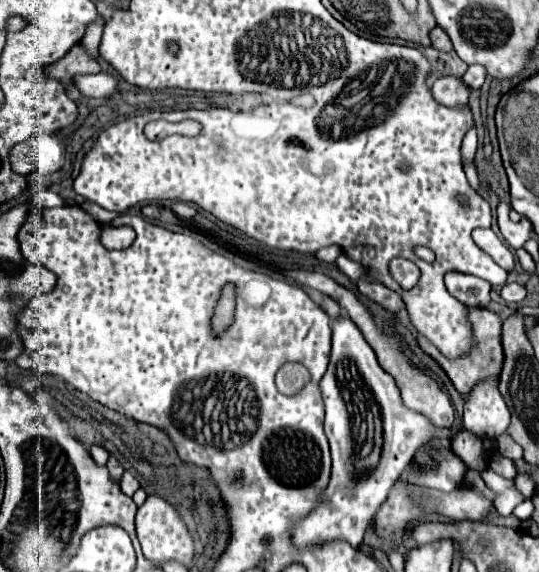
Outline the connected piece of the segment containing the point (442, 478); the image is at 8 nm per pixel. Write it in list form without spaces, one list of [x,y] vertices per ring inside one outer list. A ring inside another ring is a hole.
[[[451,451],[437,453],[439,459],[439,469],[437,473],[427,473],[427,471],[409,471],[409,483],[413,485],[423,485],[423,487],[433,487],[445,493],[457,491],[463,483],[465,475],[465,463]]]

